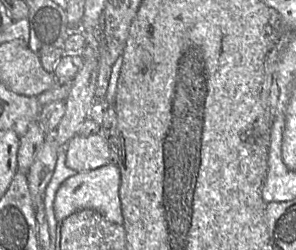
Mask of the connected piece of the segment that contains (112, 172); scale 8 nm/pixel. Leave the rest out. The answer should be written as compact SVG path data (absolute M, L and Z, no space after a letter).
M105 165L98 169L77 173L65 180L59 187L54 200L54 213L61 223L74 212L81 209L94 209L112 223L123 225L119 197L120 170L115 165Z

